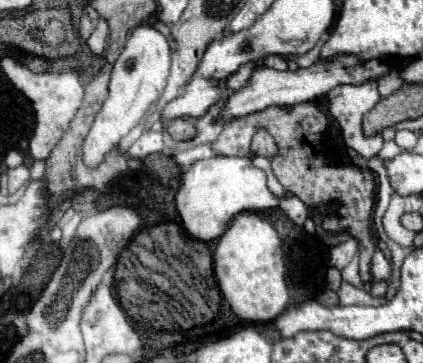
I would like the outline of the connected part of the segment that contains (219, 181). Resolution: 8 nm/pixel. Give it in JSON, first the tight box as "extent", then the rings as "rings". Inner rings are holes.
{"extent":[176,157,278,241],"rings":[[[212,157],[194,163],[184,175],[180,191],[176,193],[176,207],[182,213],[182,223],[186,231],[200,239],[212,241],[218,239],[228,223],[244,211],[268,213],[278,207],[278,199],[266,185],[266,173],[252,165],[250,157]]]}

